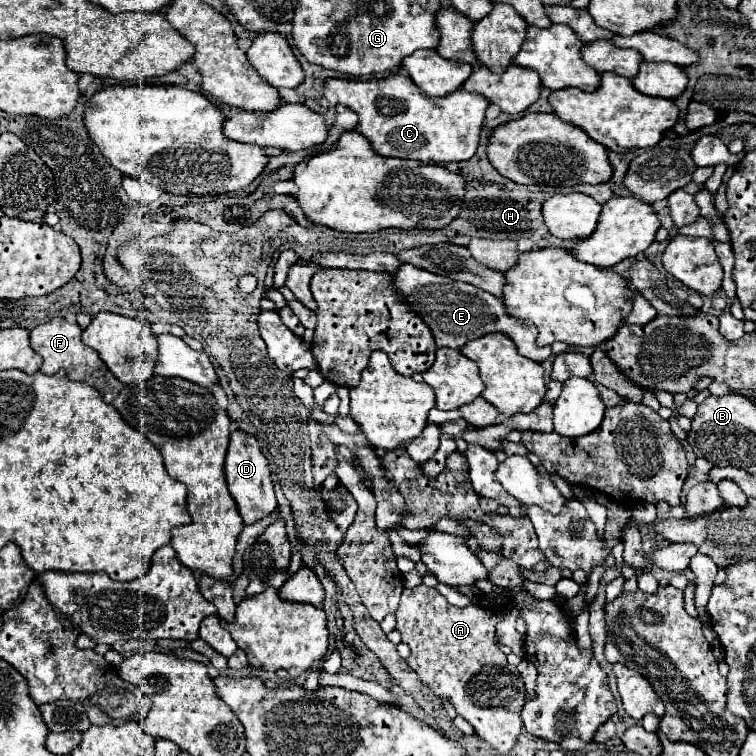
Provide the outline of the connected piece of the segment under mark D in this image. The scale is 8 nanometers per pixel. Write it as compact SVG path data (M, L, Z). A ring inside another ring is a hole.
M236 430L230 434L230 444L228 444L228 454L224 462L224 472L226 472L226 482L232 498L238 504L238 512L246 524L252 524L264 516L268 516L276 508L276 496L274 496L274 482L270 478L270 466L268 458L264 456L260 442L242 430Z

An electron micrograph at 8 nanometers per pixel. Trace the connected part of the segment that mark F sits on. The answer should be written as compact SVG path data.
M52 318L50 322L36 326L30 332L30 346L34 352L38 352L42 356L44 364L42 364L40 372L44 372L44 374L56 374L60 368L64 368L68 372L70 380L88 382L102 394L104 402L108 402L108 404L112 404L116 394L122 390L122 382L118 382L114 378L114 374L110 374L106 364L100 360L98 352L94 352L92 348L88 348L82 342L82 328L76 322L68 322L64 318Z

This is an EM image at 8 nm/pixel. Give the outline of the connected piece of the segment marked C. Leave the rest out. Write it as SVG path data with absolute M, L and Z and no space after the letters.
M390 74L380 80L326 78L324 88L336 92L338 102L360 116L358 132L378 154L420 160L424 164L470 160L478 148L484 112L490 104L480 94L464 90L456 90L442 98L430 98L424 96L408 76L400 74Z

